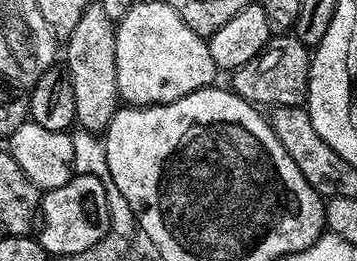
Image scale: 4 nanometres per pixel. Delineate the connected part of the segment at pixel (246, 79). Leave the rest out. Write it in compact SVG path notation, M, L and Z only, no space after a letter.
M276 33L269 38L260 54L250 57L246 65L231 72L231 90L240 95L248 103L261 105L268 103L272 107L298 107L305 102L308 93L309 48L298 41L295 34Z

